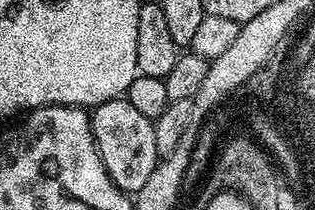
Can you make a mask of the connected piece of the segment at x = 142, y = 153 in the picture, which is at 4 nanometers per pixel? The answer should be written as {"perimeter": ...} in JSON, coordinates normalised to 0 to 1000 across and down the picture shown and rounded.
{"perimeter":[[[403,462],[327,481],[292,514],[295,648],[314,710],[314,748],[365,881],[400,919],[432,919],[454,900],[467,843],[479,843],[505,771],[505,724],[492,690],[489,571],[454,557]]]}

